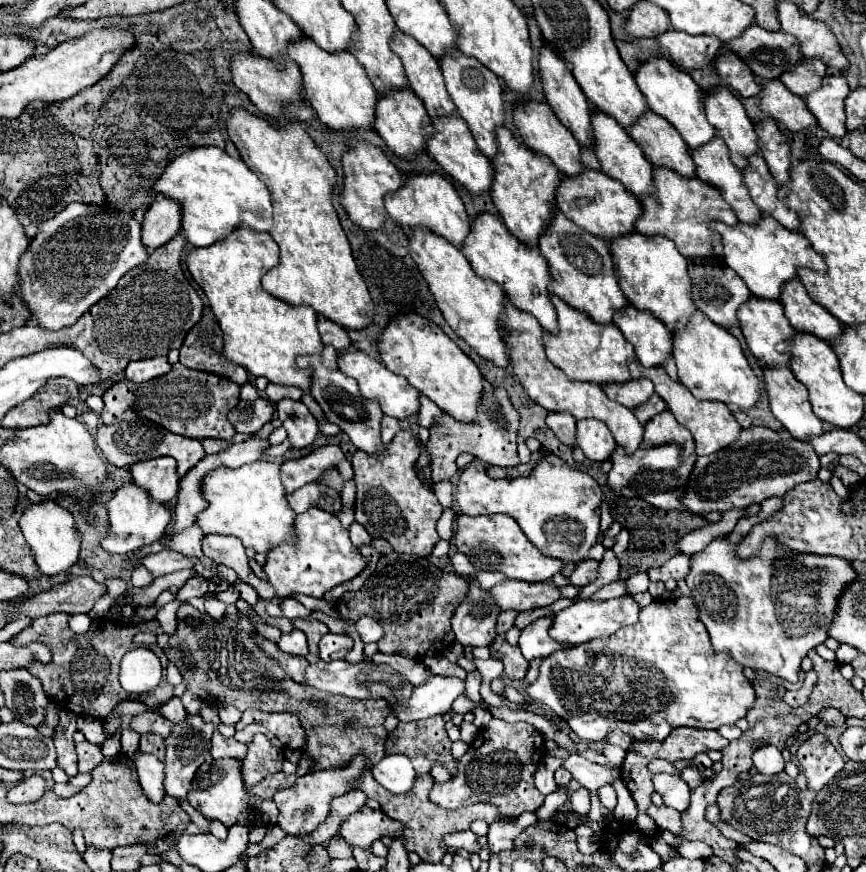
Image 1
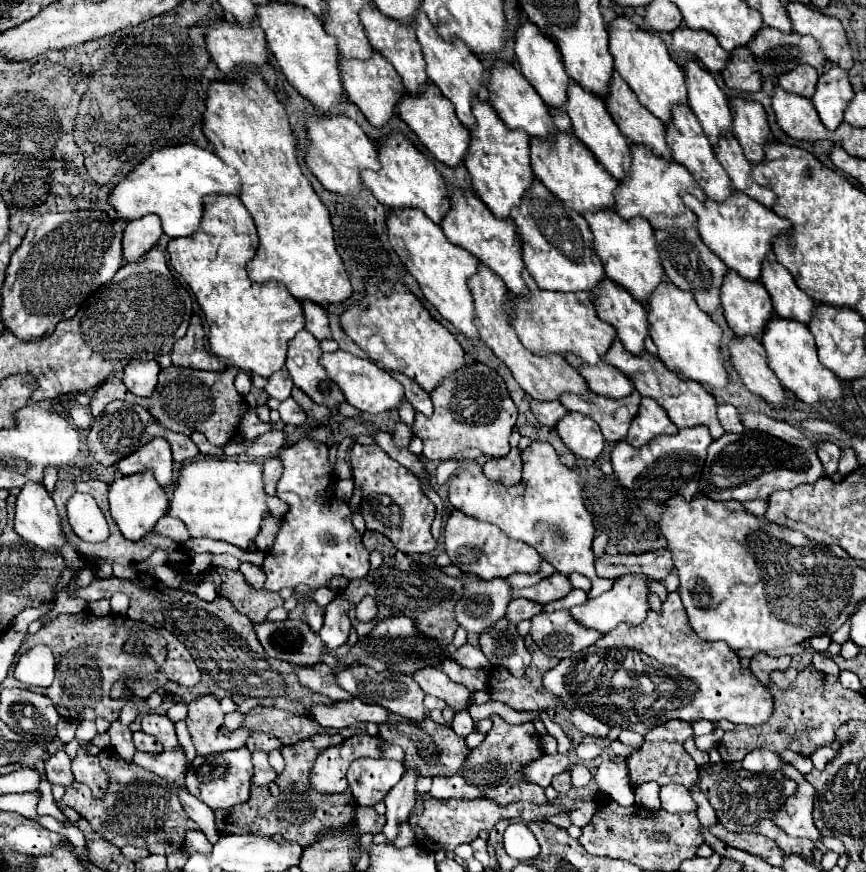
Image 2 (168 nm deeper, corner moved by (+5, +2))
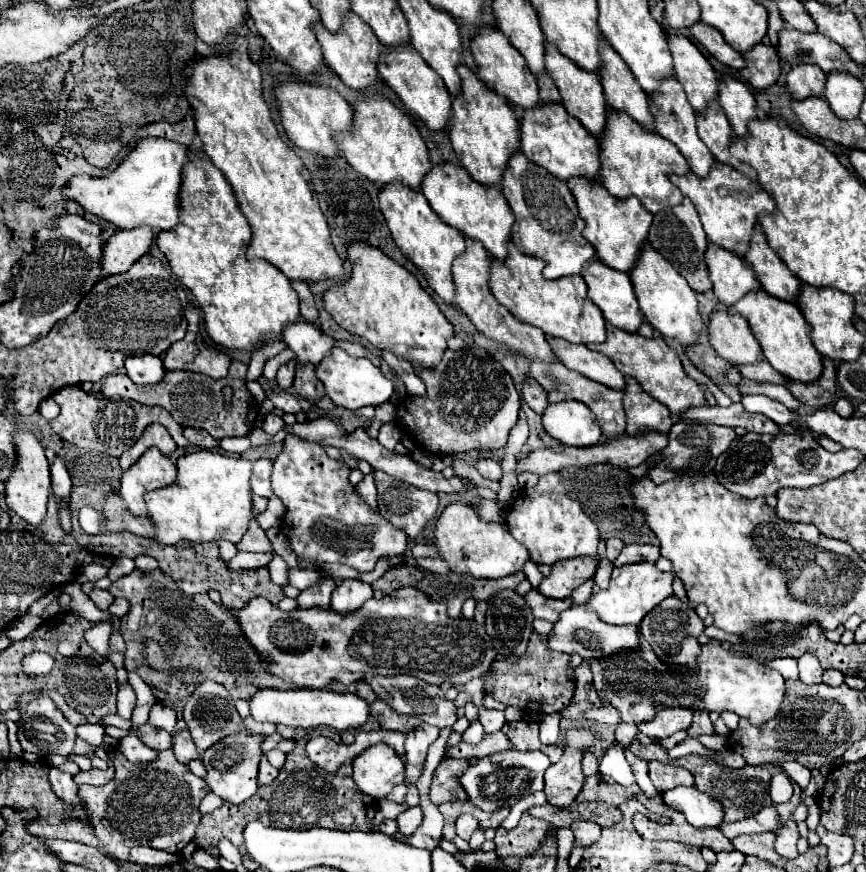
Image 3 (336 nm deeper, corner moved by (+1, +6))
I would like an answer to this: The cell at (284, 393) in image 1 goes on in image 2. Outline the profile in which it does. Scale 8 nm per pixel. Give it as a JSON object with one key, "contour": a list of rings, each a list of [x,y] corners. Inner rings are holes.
{"contour":[[[282,368],[280,372],[276,372],[276,374],[272,374],[270,378],[268,378],[268,386],[266,386],[266,392],[272,396],[272,398],[276,398],[276,400],[286,400],[286,398],[290,398],[290,390],[292,390],[292,378],[288,376],[288,372]]]}

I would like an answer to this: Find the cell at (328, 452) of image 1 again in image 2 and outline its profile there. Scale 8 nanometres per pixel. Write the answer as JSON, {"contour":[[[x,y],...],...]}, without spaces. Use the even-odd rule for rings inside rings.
{"contour":[[[268,458],[262,462],[262,468],[264,468],[264,492],[268,496],[274,496],[276,480],[280,480],[282,476],[282,464],[278,458]]]}

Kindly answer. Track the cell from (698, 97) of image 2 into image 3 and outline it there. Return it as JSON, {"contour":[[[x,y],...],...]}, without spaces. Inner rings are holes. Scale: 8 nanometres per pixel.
{"contour":[[[668,36],[674,56],[674,72],[682,82],[688,102],[696,112],[704,112],[706,104],[718,100],[718,74],[702,52],[686,36]]]}

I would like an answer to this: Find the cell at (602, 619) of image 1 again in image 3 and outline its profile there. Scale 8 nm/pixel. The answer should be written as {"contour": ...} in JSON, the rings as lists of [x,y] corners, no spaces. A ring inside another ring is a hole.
{"contour":[[[638,562],[638,564],[628,564],[622,568],[612,570],[610,586],[606,590],[600,590],[594,594],[588,604],[592,610],[600,616],[602,622],[606,624],[634,624],[640,626],[642,618],[656,608],[662,600],[672,596],[672,574],[660,572],[652,562]]]}

